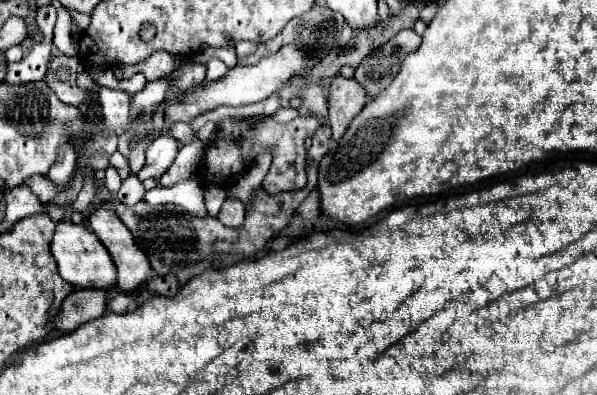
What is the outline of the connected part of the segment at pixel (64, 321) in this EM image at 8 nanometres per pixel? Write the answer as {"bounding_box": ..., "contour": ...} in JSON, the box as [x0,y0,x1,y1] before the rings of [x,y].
{"bounding_box":[55,289,107,333],"contour":[[[75,289],[65,297],[55,317],[55,329],[69,333],[79,325],[93,321],[105,313],[107,291],[101,289]]]}

